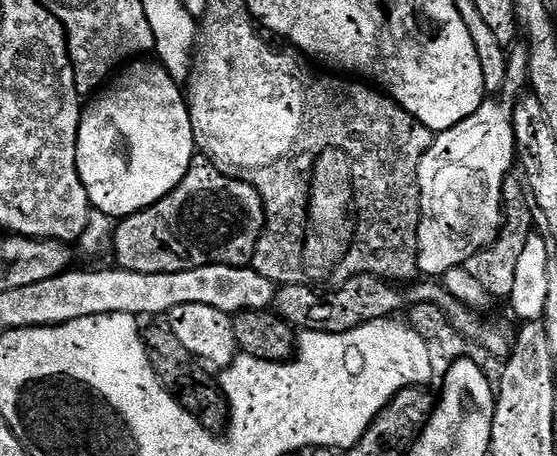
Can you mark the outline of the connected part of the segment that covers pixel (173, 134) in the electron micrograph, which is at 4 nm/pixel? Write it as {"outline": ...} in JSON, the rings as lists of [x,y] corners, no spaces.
{"outline":[[[137,59],[125,64],[111,84],[101,88],[80,114],[76,144],[78,175],[86,187],[89,206],[95,212],[97,209],[115,219],[123,219],[157,205],[167,193],[178,187],[178,183],[182,183],[198,153],[181,82],[175,81],[163,65],[148,60],[152,59]]]}

